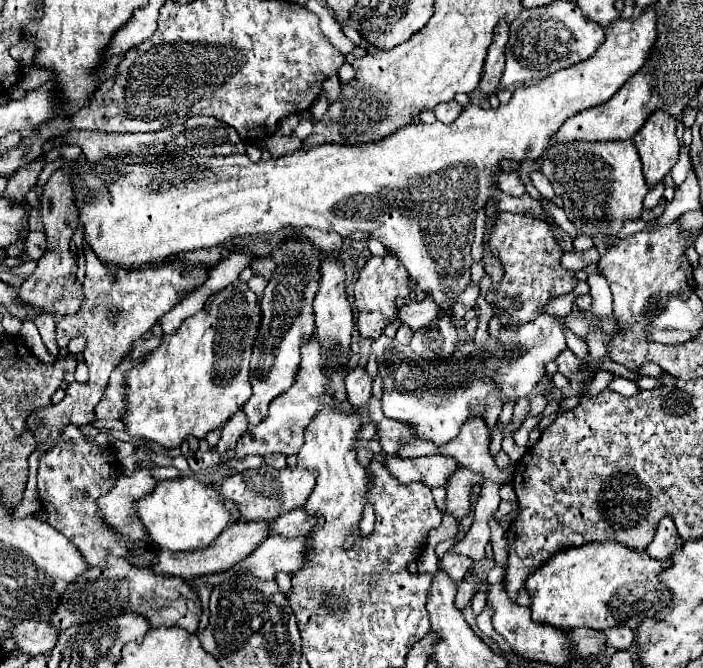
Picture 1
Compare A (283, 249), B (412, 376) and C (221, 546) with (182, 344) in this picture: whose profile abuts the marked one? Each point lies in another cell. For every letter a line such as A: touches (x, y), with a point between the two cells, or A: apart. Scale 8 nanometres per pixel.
A: touches (251, 356)
B: apart
C: apart

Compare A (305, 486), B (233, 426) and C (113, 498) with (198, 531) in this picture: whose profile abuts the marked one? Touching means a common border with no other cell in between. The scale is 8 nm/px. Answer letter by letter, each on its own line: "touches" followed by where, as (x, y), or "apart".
A: touches (230, 500)
B: apart
C: touches (134, 511)

